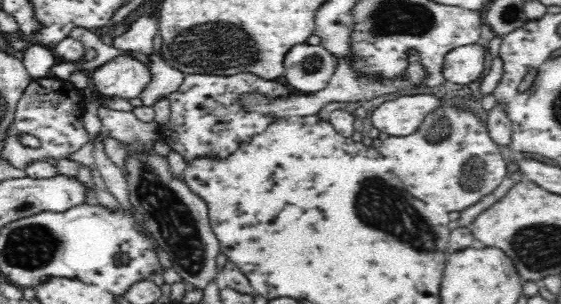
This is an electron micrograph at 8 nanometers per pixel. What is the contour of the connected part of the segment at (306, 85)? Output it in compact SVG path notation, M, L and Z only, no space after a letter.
M297 45L285 56L282 81L293 92L313 94L327 87L335 67L335 58L322 45Z

